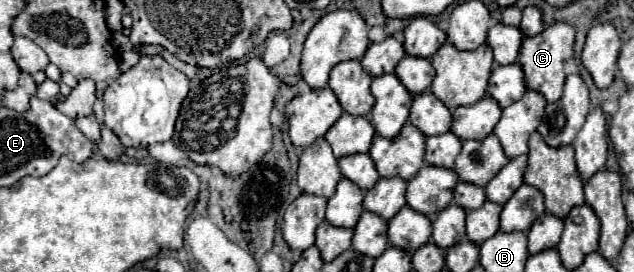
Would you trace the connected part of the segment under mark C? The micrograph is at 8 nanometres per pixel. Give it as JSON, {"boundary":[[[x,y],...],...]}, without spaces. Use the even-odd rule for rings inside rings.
{"boundary":[[[555,23],[547,27],[543,33],[535,37],[525,37],[521,51],[519,51],[519,65],[525,75],[525,85],[529,91],[541,93],[547,103],[555,103],[561,99],[563,83],[565,83],[565,61],[573,57],[573,43],[575,43],[575,31],[567,23]]]}

